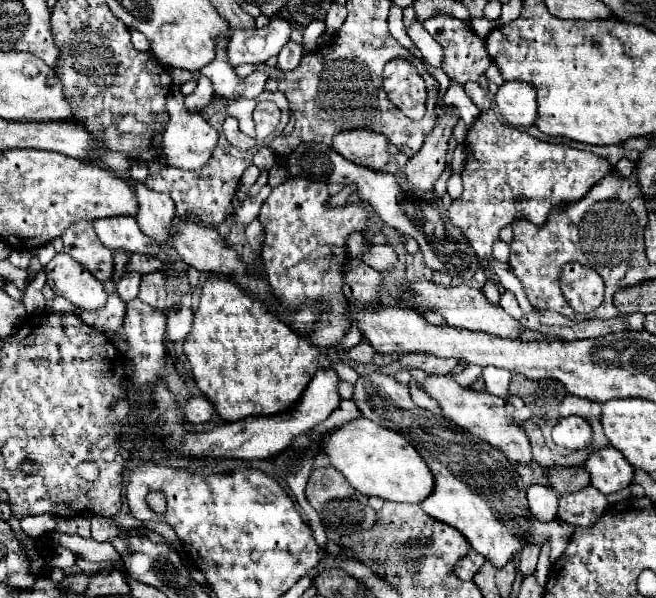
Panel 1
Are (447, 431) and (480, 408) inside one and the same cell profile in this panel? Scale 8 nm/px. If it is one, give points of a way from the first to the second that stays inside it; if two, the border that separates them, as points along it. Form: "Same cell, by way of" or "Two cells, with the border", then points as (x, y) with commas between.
Two cells, with the border (442, 415), (448, 420), (455, 421), (460, 428), (471, 432), (471, 435), (476, 435), (485, 440), (485, 443), (498, 448), (507, 457)

